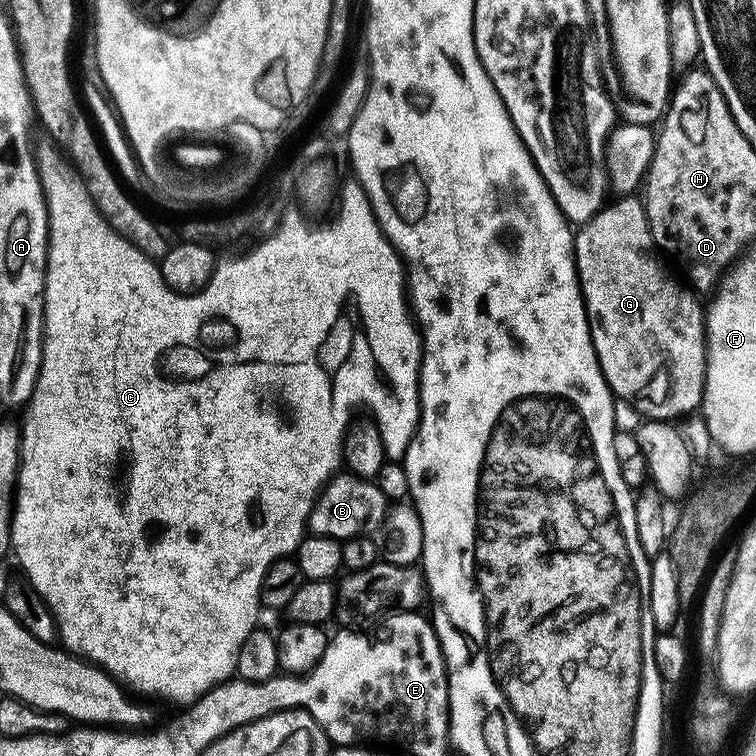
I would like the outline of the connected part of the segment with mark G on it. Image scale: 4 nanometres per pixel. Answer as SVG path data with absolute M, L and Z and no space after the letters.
M624 194L611 202L605 203L599 212L595 212L589 220L579 225L574 236L574 251L576 254L576 277L580 280L580 293L584 296L584 308L588 312L588 333L592 336L592 345L600 363L600 369L608 387L619 399L626 400L636 408L641 417L651 420L672 422L675 416L684 416L701 407L704 399L704 377L708 370L708 350L706 347L706 312L696 299L697 293L691 287L679 284L670 273L664 269L659 260L656 243L652 240L652 231L648 225L648 215L644 209L643 199L636 194Z

